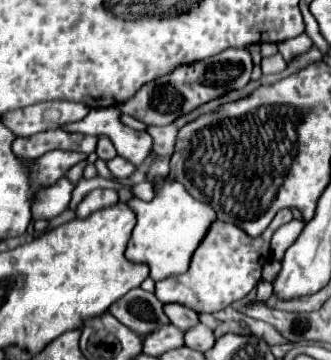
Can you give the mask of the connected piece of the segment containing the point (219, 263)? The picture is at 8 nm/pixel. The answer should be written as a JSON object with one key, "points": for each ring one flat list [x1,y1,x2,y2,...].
{"points":[[281,209,271,225,255,239,251,239,245,231,237,229,235,225,215,221,209,229,205,241,199,245,197,253,193,253,191,267,187,273,177,277,167,277,163,281,157,281,155,295,161,303,181,303,197,313,215,313,223,307,231,305,233,301,243,299,261,279,261,267,271,257,269,241,277,227,289,223,293,219,289,209]]}

